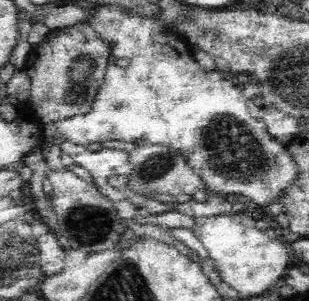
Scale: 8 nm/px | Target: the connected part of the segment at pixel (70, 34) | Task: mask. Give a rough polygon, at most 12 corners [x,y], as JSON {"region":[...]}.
{"region":[[82,22],[23,64],[38,122],[89,114],[109,52]]}

